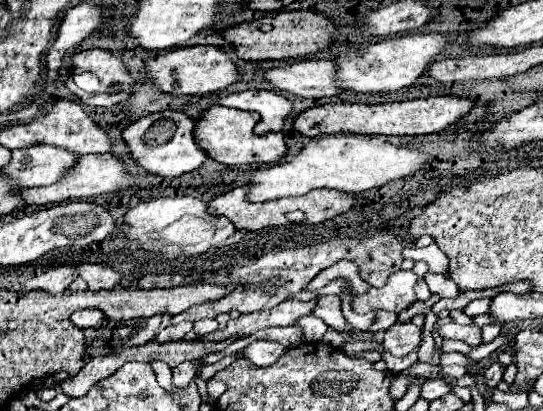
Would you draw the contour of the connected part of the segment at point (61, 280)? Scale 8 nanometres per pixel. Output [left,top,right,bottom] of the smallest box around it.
[21,266,77,294]

